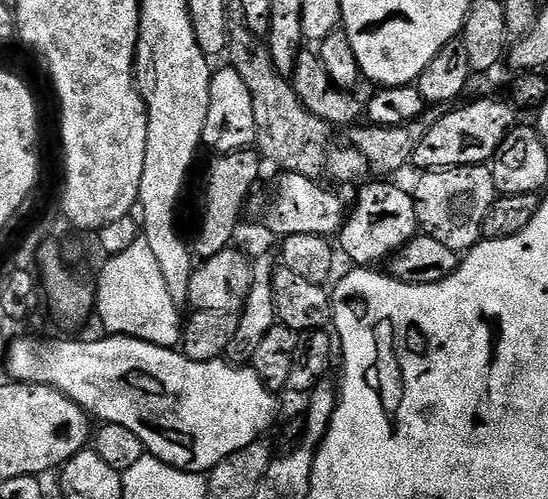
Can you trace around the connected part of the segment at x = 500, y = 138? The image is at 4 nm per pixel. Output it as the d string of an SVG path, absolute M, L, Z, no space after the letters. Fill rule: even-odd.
M484 97L481 101L470 102L469 105L461 104L459 107L449 108L449 113L441 115L434 127L430 127L426 135L422 135L422 143L418 143L411 164L417 165L417 170L420 171L453 169L459 165L488 165L518 121L513 102L508 101Z

